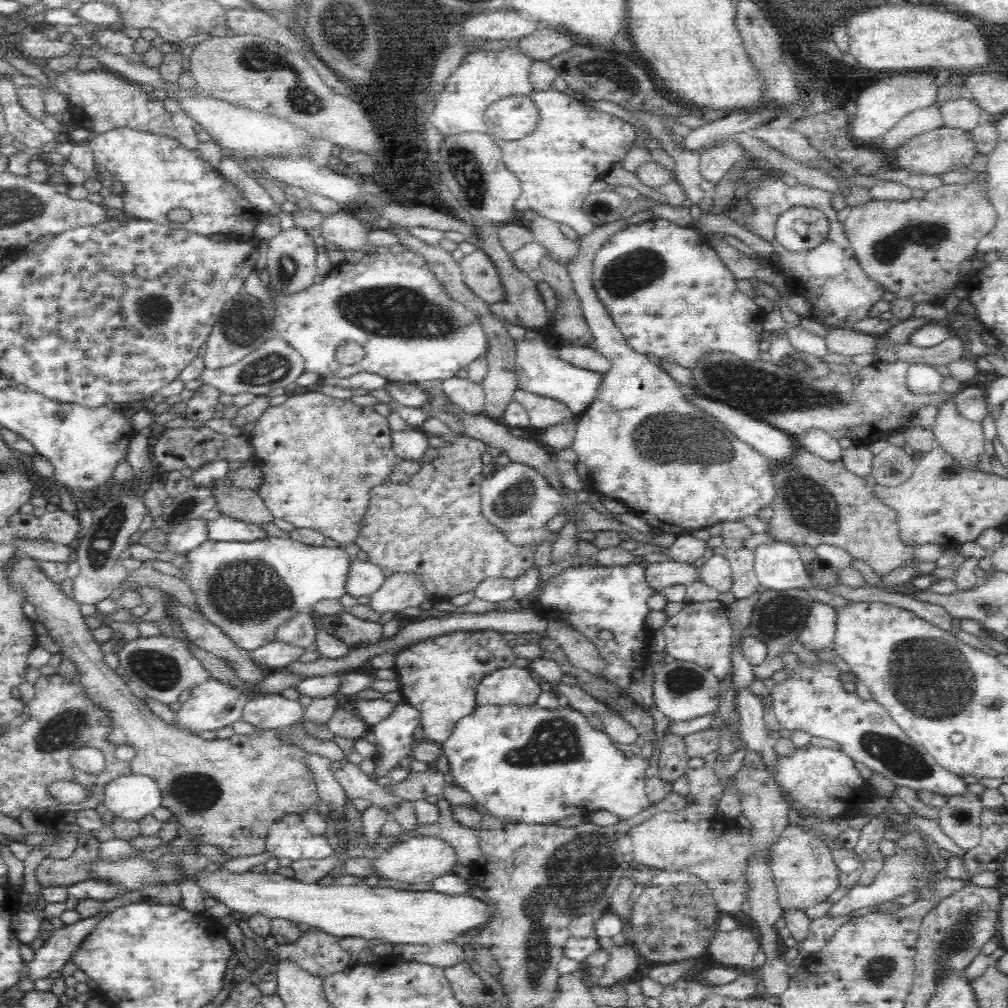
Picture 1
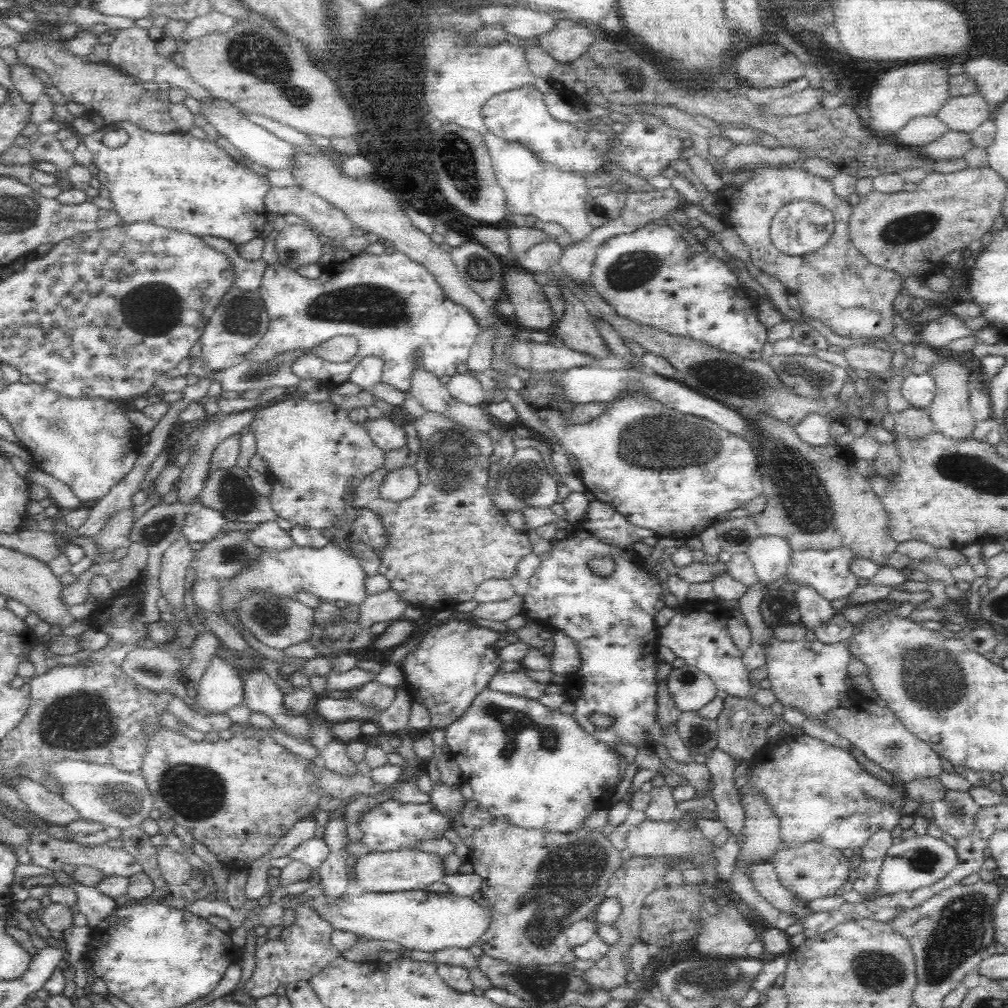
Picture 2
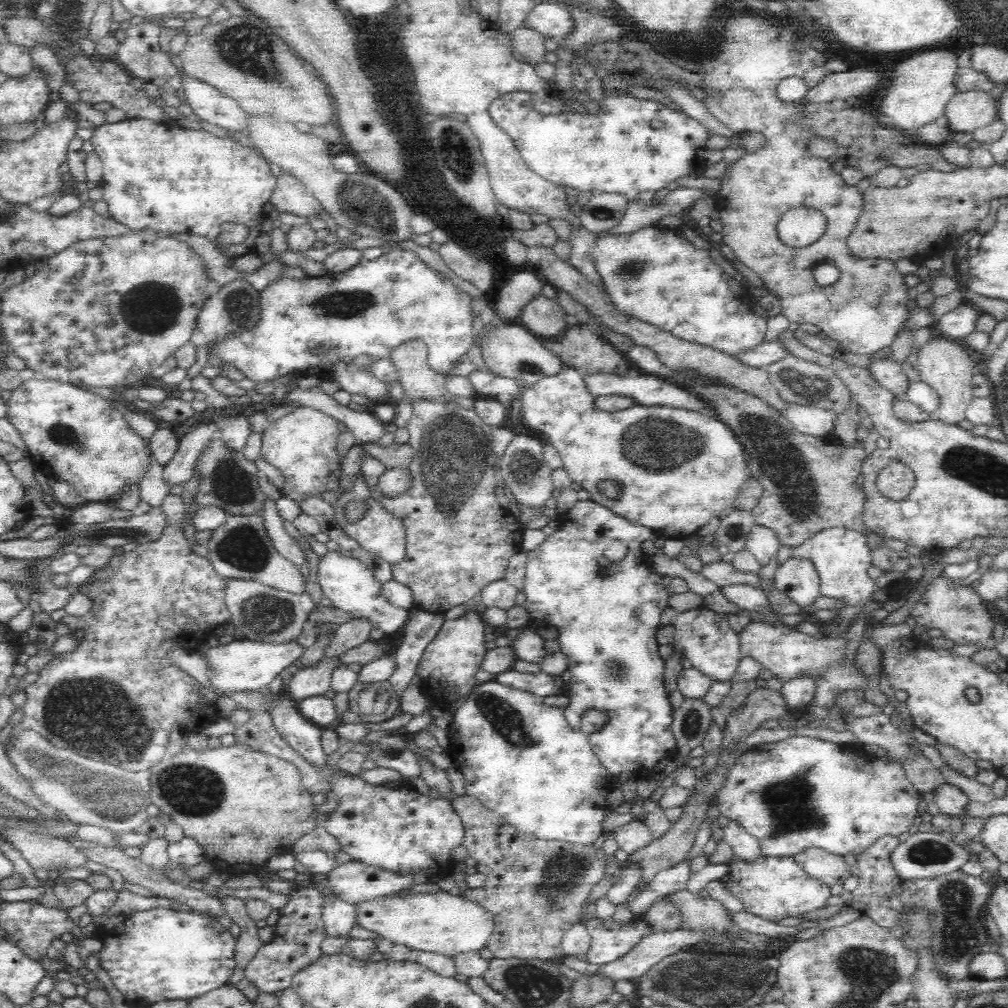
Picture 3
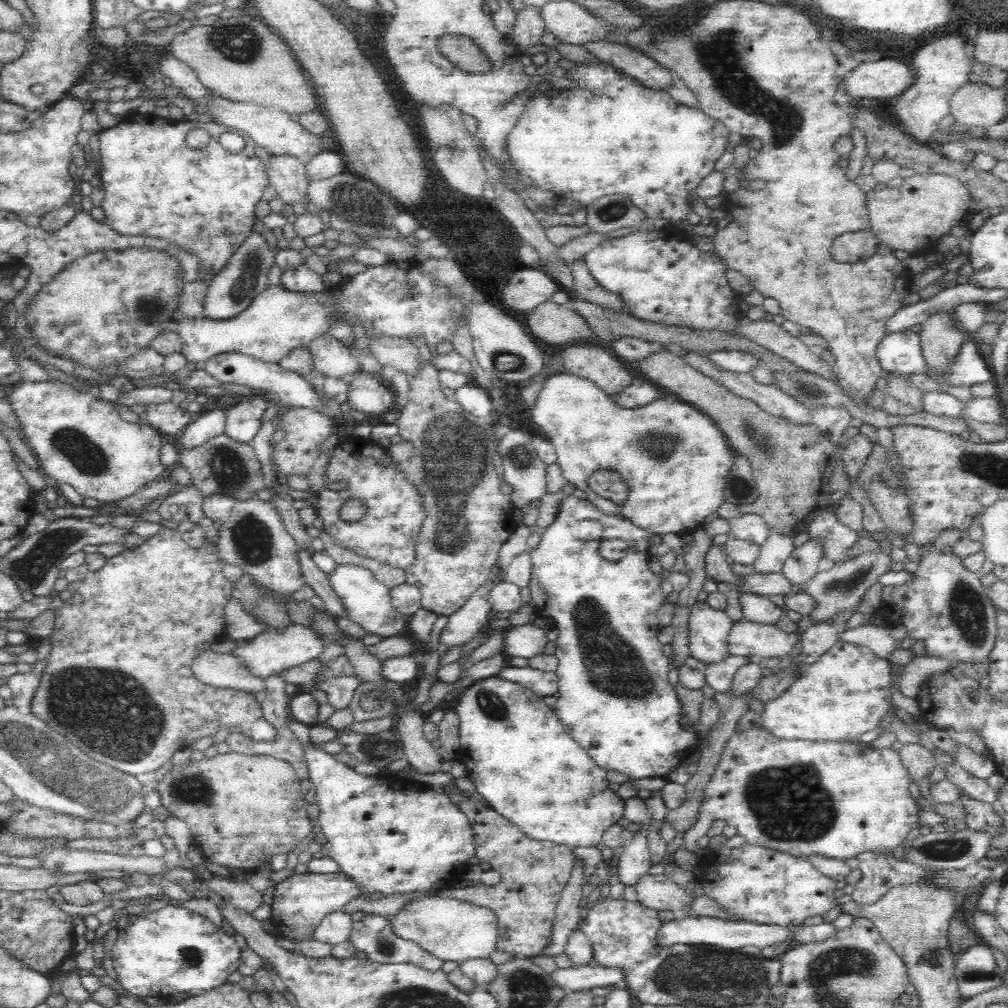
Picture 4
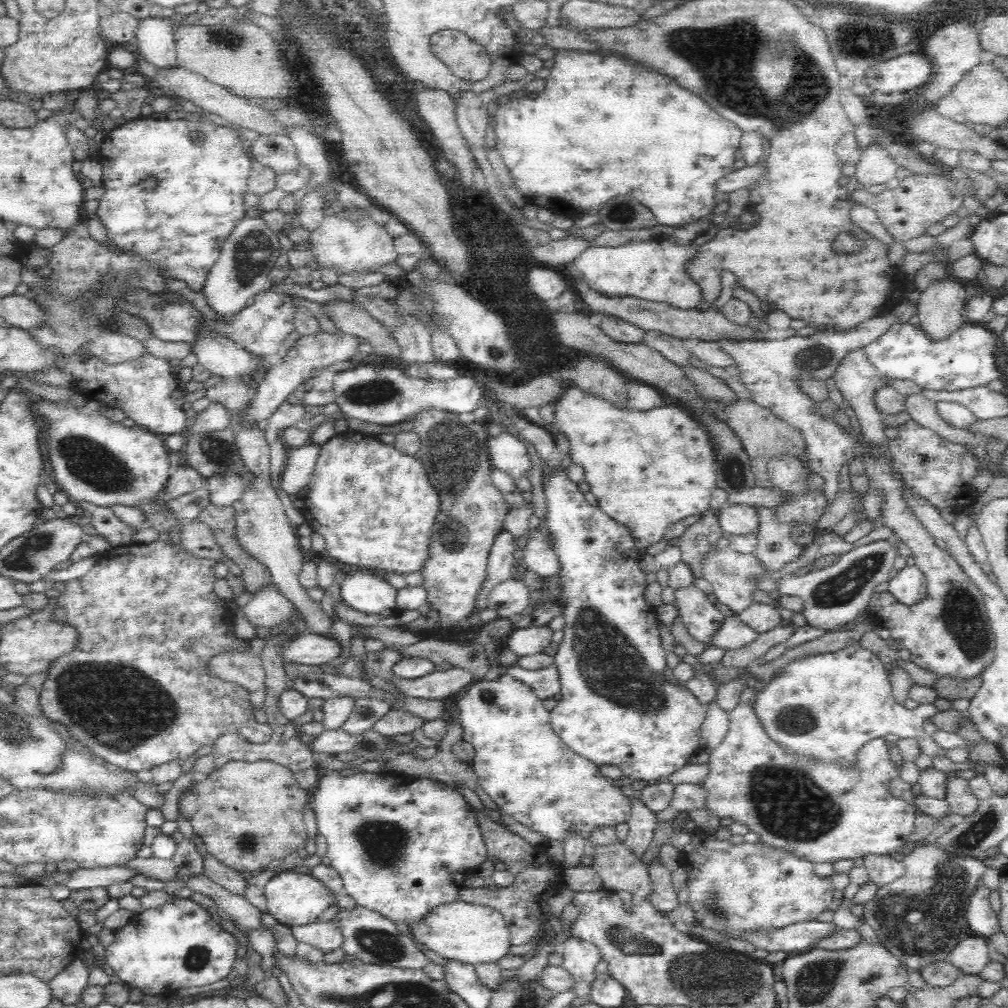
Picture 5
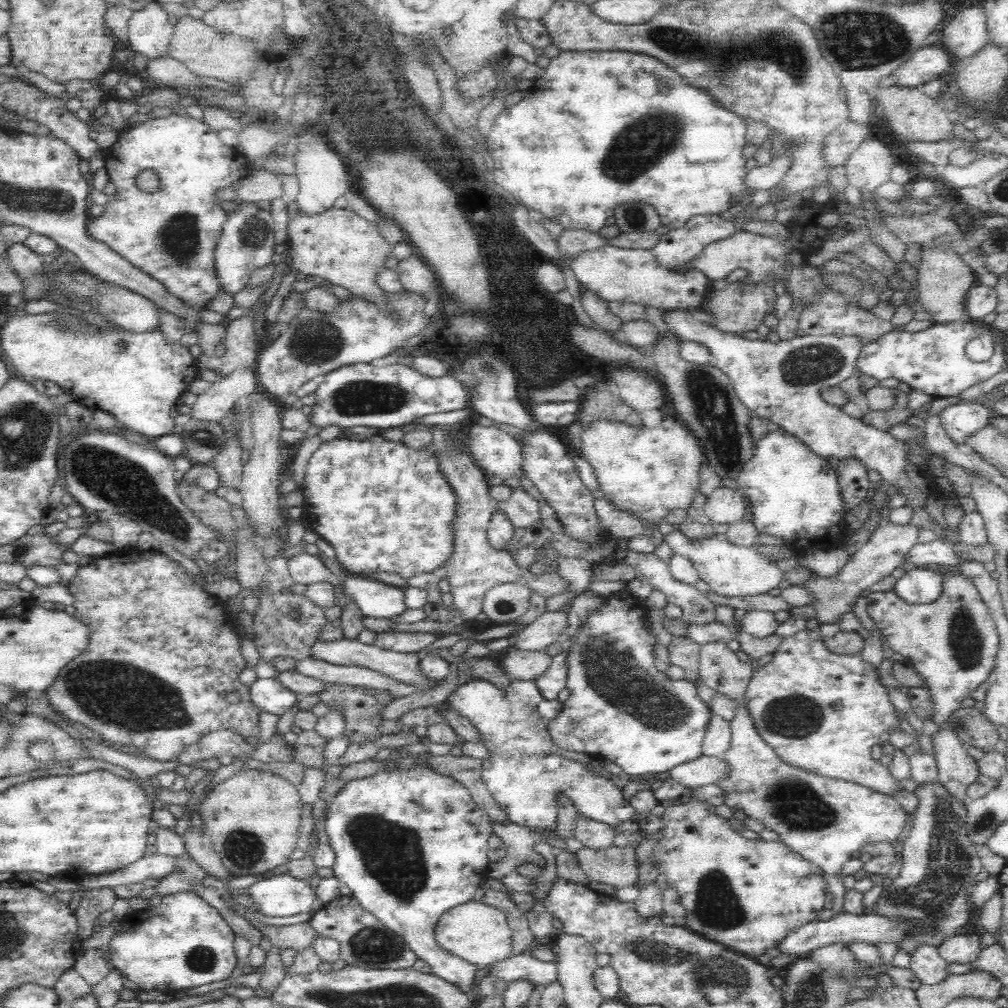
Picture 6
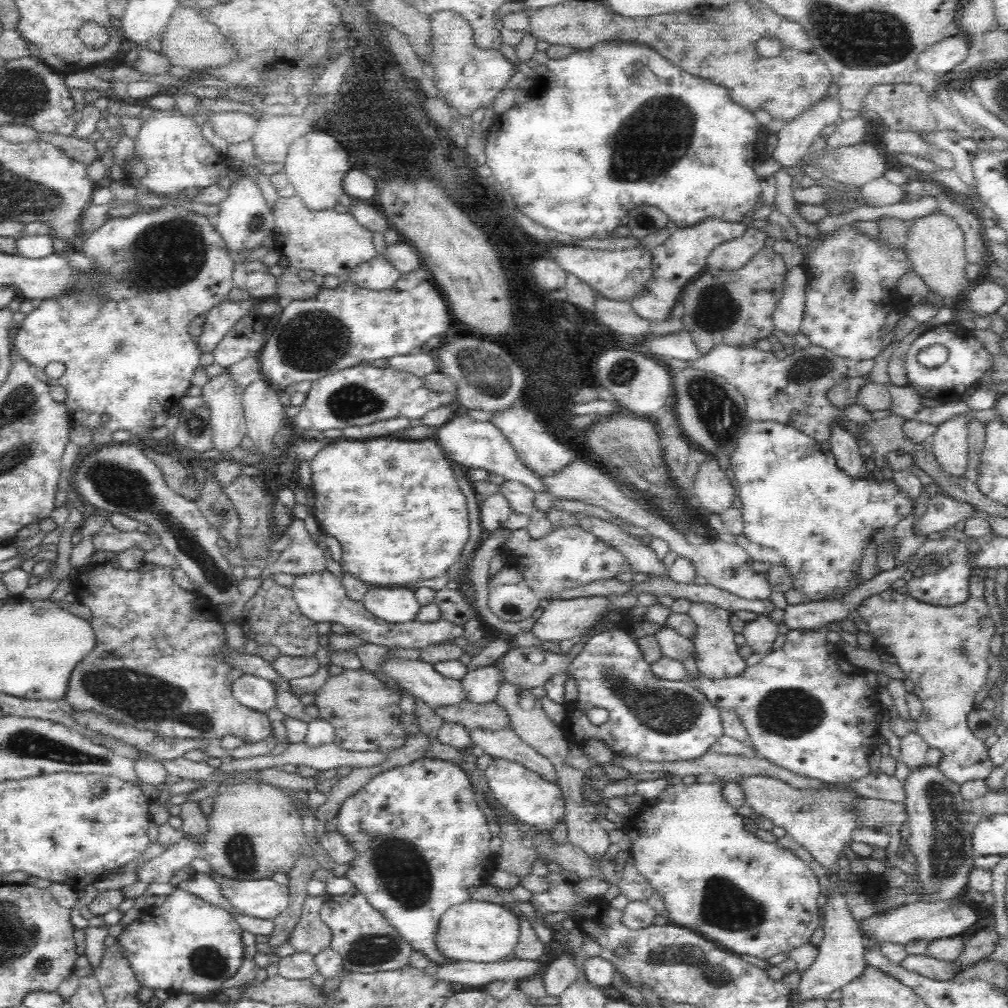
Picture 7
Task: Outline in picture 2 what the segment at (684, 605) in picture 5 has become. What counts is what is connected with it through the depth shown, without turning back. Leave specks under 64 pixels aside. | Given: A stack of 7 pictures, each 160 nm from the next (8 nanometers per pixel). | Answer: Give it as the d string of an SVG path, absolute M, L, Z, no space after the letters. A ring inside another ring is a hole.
M700 604L692 612L675 614L667 626L659 629L660 645L668 646L677 658L686 660L686 665L696 667L708 675L717 688L717 694L722 697L751 698L753 690L749 683L748 669L742 662L743 653L734 644L729 635L727 620L720 620L714 613L711 613L709 606Z

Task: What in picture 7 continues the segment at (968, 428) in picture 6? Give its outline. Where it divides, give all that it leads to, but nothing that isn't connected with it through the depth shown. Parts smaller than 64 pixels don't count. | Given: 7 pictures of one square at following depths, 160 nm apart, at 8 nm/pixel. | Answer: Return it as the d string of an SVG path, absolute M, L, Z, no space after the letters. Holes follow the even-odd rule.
M967 412L946 420L928 443L939 470L959 480L966 479L968 472L969 448L966 426L970 418Z

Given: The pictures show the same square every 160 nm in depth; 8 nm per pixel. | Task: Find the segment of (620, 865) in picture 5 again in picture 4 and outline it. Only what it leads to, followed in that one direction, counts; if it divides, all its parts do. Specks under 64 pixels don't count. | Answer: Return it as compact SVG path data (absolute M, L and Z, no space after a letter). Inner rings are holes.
M645 873L633 886L638 895L637 902L658 911L670 910L681 914L694 898L666 874Z

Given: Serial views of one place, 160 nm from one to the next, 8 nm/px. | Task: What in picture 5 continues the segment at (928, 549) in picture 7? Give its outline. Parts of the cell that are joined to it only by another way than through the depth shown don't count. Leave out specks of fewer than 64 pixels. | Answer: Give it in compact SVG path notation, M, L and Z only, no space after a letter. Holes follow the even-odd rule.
M906 565L884 587L900 604L913 605L927 597L927 582L917 565Z

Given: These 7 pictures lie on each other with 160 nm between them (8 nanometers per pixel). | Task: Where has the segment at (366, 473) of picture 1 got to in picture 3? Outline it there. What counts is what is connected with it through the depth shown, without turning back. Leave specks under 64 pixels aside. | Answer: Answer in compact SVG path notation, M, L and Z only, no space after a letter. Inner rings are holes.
M298 407L277 422L265 425L260 456L286 478L286 486L281 490L283 494L302 504L302 496L306 494L325 495L324 485L330 470L342 467L342 457L335 455L338 436L338 422L334 418L312 408Z

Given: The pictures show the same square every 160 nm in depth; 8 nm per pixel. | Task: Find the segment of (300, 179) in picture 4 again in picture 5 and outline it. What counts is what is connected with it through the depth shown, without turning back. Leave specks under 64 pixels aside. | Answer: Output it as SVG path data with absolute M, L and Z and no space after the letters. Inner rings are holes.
M260 134L246 146L251 147L253 159L275 173L295 171L300 165L289 136Z

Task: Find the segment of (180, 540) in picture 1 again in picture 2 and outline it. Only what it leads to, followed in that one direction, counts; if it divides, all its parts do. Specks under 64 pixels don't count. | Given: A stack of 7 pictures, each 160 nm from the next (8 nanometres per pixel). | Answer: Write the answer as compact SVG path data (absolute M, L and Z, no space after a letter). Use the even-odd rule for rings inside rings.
M203 506L198 512L186 516L182 529L190 542L207 542L220 533L226 524L222 512Z

